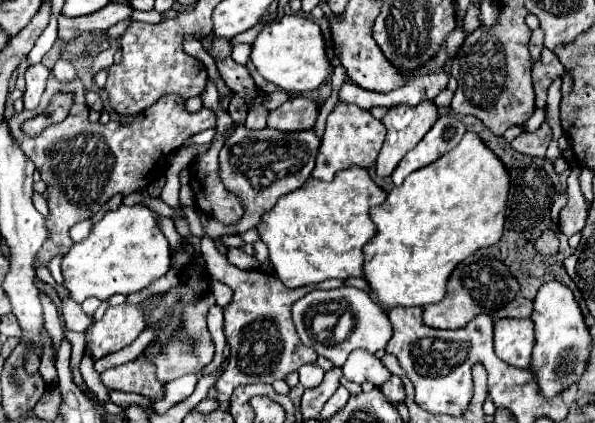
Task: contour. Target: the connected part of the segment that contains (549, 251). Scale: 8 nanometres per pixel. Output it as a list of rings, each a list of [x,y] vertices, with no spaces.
[[[554,231],[542,233],[542,237],[536,241],[536,249],[544,255],[554,255],[558,251],[558,239],[556,239]]]

